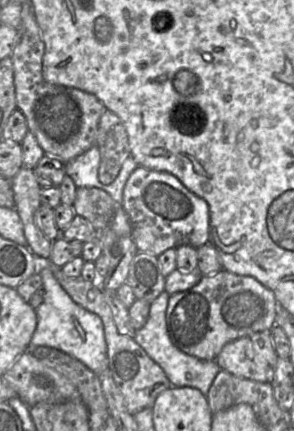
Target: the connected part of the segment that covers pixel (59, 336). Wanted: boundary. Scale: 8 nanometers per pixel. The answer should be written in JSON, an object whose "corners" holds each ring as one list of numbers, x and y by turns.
{"corners":[[40,266,38,271,45,290,42,304,35,309,37,327,30,347,47,346,61,350,83,362,98,376,108,368,107,346,101,318,75,303,55,278,51,267]]}

